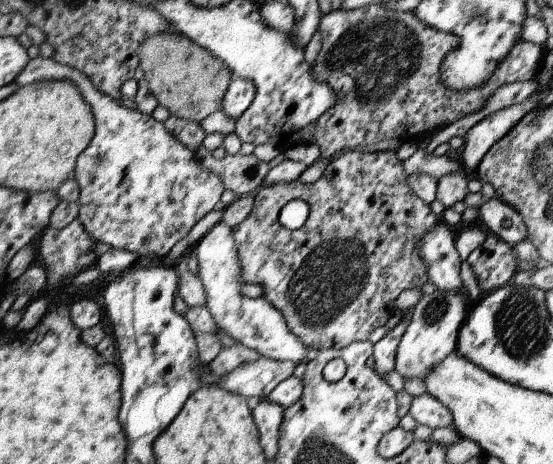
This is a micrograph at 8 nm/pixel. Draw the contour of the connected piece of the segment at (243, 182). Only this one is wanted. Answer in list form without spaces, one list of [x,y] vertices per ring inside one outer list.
[[[202,144],[195,152],[200,160],[202,169],[220,176],[226,189],[231,190],[236,196],[242,197],[254,194],[262,187],[264,177],[268,174],[270,166],[256,158],[256,155],[225,155],[216,159],[213,152],[206,150]]]

